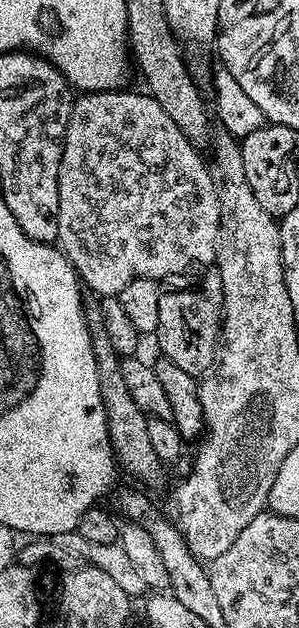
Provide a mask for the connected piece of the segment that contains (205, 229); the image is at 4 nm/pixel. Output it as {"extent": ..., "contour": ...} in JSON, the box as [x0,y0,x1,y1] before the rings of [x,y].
{"extent":[58,91,221,298],"contour":[[[112,91],[110,93],[83,93],[74,98],[71,107],[71,118],[65,131],[63,140],[63,154],[61,155],[61,171],[59,172],[59,224],[58,244],[61,246],[67,258],[71,261],[75,272],[79,274],[79,280],[87,285],[93,292],[99,293],[100,298],[118,297],[119,292],[133,283],[138,277],[153,277],[164,279],[170,273],[183,273],[196,261],[199,265],[216,264],[219,256],[219,228],[221,227],[221,207],[215,180],[211,177],[208,162],[203,162],[204,154],[194,149],[181,135],[181,127],[165,115],[165,107],[157,103],[146,92],[127,93],[128,91]]]}

